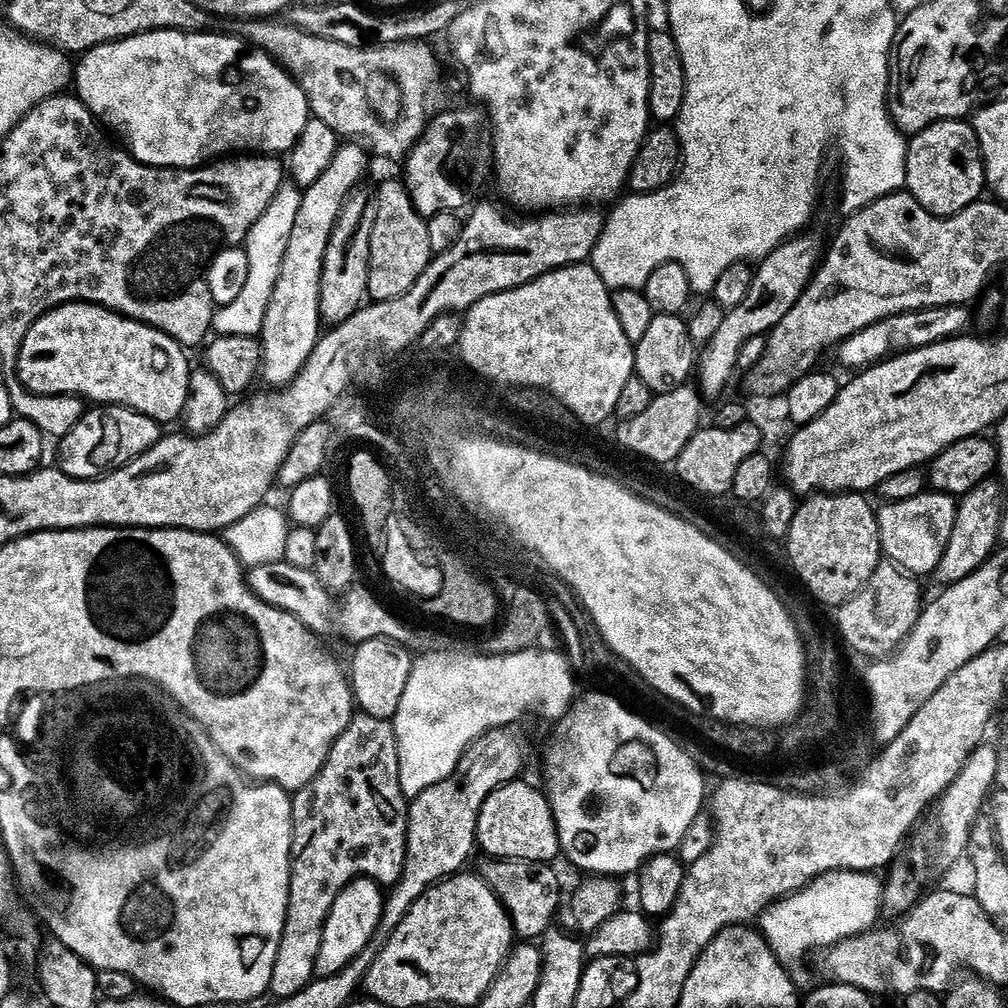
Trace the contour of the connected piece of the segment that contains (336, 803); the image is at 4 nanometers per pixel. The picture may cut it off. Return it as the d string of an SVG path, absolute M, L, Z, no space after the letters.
M363 714L353 715L348 729L336 740L328 755L328 761L323 770L312 781L301 788L292 796L292 877L290 878L290 902L288 903L288 918L282 936L282 946L278 950L278 958L274 964L272 975L271 995L274 997L289 998L297 996L302 989L312 983L316 976L316 963L318 962L318 950L322 950L322 934L326 922L330 918L330 910L334 910L334 902L346 886L350 886L356 880L365 878L376 881L381 886L395 886L399 884L400 877L404 873L404 863L408 858L408 805L409 797L405 796L400 781L400 759L398 758L398 742L393 721L370 718Z

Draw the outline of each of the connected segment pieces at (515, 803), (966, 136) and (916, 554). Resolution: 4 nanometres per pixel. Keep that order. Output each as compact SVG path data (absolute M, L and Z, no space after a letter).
M513 782L503 784L490 798L486 798L486 806L482 806L482 814L478 818L478 830L476 842L479 851L485 857L493 860L525 860L535 864L552 864L555 856L559 857L562 852L559 830L556 828L555 814L548 801L547 795L539 787L531 788L525 782Z
M943 120L919 129L916 137L911 137L908 146L908 162L906 190L922 207L935 216L956 216L981 199L986 192L986 177L984 174L984 158L980 154L980 143L976 137L975 127L964 120Z
M928 490L925 496L912 496L909 500L896 500L879 509L880 546L883 555L905 572L917 577L935 573L938 562L950 542L956 521L957 501L953 497Z

